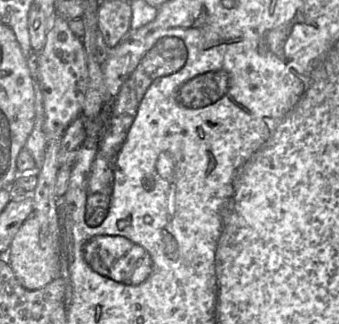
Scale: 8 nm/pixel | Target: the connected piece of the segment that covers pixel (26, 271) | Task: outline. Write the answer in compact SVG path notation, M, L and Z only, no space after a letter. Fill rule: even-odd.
M34 215L22 224L13 237L6 259L18 282L28 290L41 289L57 277L61 277L59 251L54 250L54 245Z

